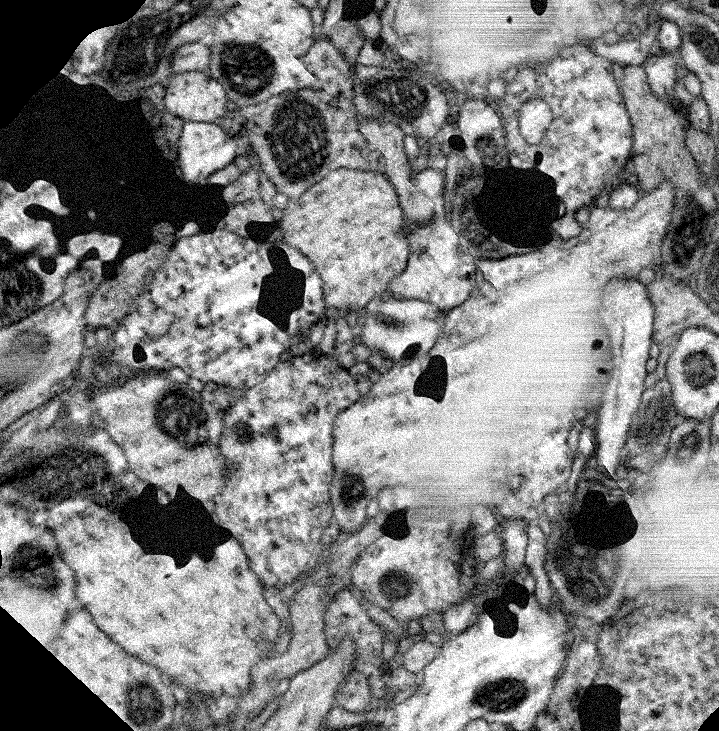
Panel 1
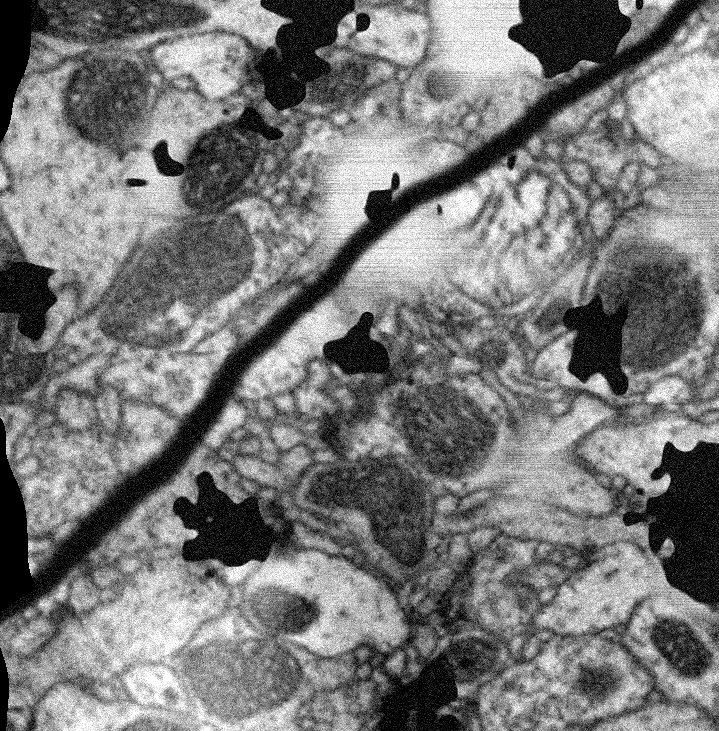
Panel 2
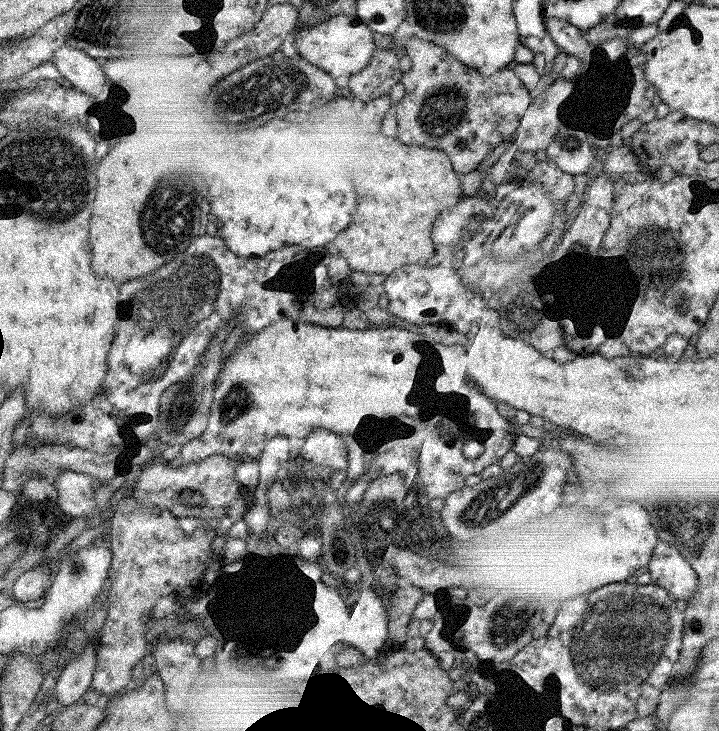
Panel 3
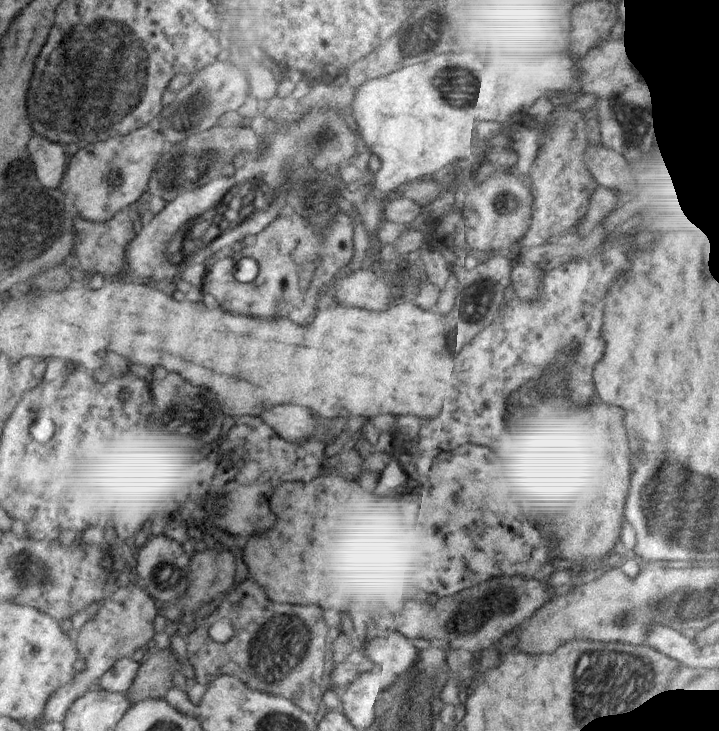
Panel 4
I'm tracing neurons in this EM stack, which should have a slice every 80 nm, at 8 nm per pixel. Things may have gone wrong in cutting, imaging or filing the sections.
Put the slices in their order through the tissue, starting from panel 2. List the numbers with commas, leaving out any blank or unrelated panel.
2, 3, 4, 1

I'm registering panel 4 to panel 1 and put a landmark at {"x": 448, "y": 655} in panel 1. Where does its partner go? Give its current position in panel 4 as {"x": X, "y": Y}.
{"x": 496, "y": 114}

